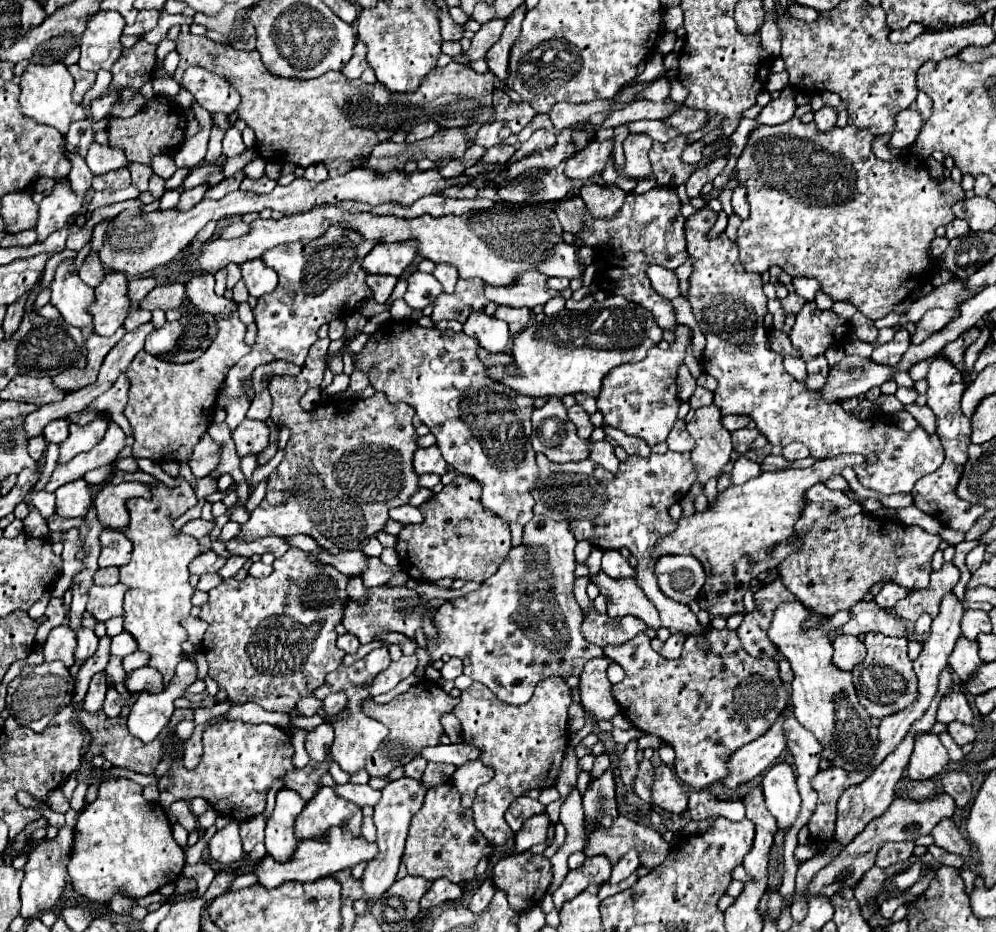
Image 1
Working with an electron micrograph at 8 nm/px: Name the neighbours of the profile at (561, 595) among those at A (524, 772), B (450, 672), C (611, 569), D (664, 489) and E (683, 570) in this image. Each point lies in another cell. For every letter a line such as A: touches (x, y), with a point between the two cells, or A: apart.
A: touches (516, 704)
B: touches (461, 660)
C: apart
D: touches (559, 520)
E: apart

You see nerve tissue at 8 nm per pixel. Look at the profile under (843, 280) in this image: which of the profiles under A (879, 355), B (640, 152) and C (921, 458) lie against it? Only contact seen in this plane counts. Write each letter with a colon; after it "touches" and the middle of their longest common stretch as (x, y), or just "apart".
A: apart
B: apart
C: touches (742, 262)

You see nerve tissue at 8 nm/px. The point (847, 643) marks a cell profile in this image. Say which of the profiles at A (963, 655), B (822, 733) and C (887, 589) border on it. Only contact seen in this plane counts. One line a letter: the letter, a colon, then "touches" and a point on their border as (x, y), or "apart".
A: apart
B: touches (833, 653)
C: apart

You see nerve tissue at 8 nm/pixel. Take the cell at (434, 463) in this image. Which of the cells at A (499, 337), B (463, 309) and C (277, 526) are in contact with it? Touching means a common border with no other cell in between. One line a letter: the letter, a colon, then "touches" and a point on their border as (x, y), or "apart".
A: apart
B: apart
C: touches (412, 463)

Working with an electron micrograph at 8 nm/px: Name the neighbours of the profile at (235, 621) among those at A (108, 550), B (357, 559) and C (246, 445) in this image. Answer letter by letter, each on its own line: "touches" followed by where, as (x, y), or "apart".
A: apart
B: touches (329, 564)
C: apart

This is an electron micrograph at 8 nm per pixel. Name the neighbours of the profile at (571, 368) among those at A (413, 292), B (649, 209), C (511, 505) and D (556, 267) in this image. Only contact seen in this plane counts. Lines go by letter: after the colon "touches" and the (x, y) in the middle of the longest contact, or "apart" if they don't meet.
A: apart
B: touches (641, 306)
C: touches (507, 384)
D: apart

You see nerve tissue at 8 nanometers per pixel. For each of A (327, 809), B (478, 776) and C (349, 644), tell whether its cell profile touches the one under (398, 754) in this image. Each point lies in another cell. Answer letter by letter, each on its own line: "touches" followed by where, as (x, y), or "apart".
A: apart
B: apart
C: apart

